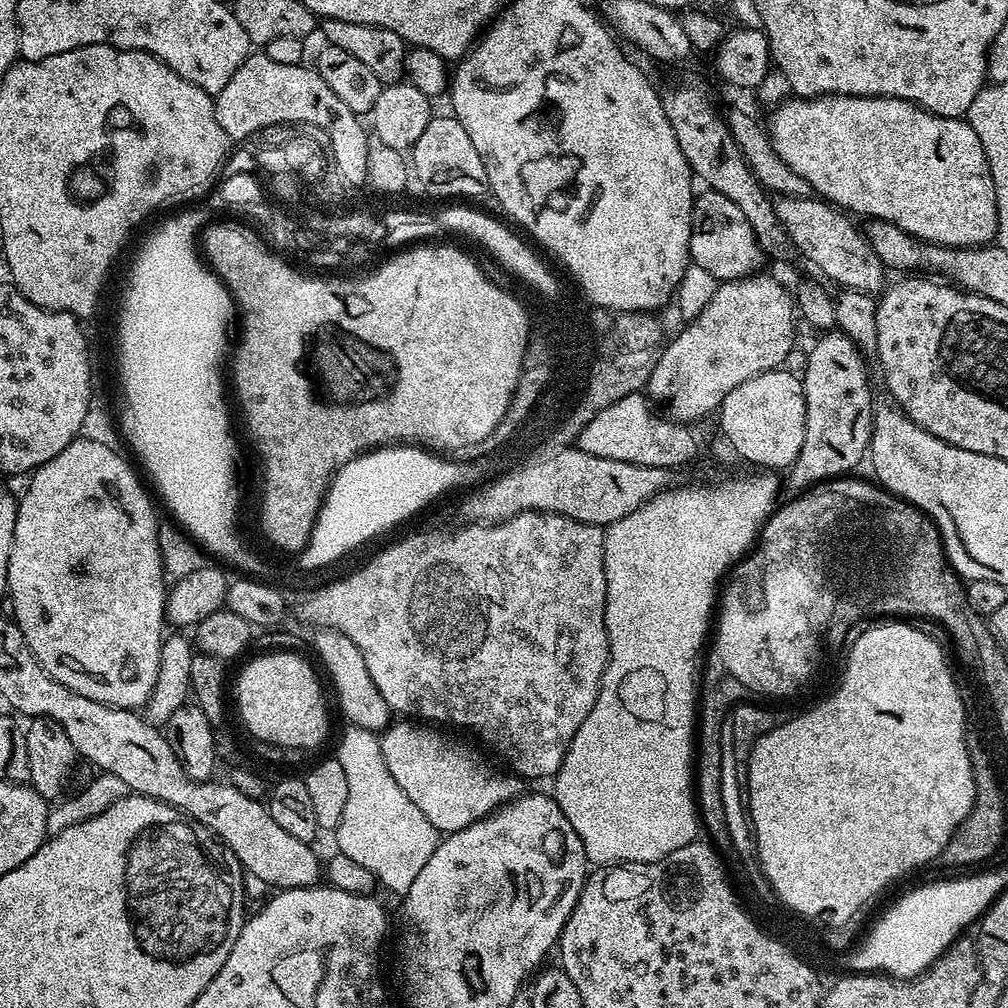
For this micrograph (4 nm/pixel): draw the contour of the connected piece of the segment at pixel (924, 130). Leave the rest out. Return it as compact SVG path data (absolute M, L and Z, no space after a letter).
M810 96L807 98L789 98L783 104L777 104L771 109L772 128L770 137L774 150L794 174L798 174L808 184L809 189L819 199L827 200L829 204L857 217L885 220L898 226L906 234L919 240L929 240L931 244L941 244L951 248L978 248L991 244L996 238L996 223L998 210L994 202L994 178L990 178L990 166L986 166L986 154L982 154L982 142L978 142L978 134L968 124L967 119L955 116L939 116L919 108L902 98L889 96Z

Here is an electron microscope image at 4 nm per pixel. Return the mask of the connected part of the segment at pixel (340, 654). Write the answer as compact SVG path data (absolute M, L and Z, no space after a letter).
M320 628L317 633L312 642L310 640L310 644L316 647L316 652L320 655L329 678L332 679L336 700L348 719L347 723L375 733L387 728L394 713L388 707L386 698L378 694L378 686L374 686L374 678L370 678L370 670L366 670L366 658L362 658L362 650L358 650L358 646L354 646L354 642L346 638L346 634L336 632L332 628Z

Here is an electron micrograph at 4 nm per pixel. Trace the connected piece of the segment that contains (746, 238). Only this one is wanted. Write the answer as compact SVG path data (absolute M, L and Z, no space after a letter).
M704 190L692 202L692 233L688 254L691 263L710 270L717 282L741 280L760 264L762 251L756 242L754 230L746 215L725 195Z

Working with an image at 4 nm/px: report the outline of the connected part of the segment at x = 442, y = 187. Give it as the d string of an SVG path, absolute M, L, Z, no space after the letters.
M451 114L437 115L422 130L422 138L410 149L410 168L421 186L436 196L480 196L489 191L486 166L482 166L482 158L478 158L466 130Z

